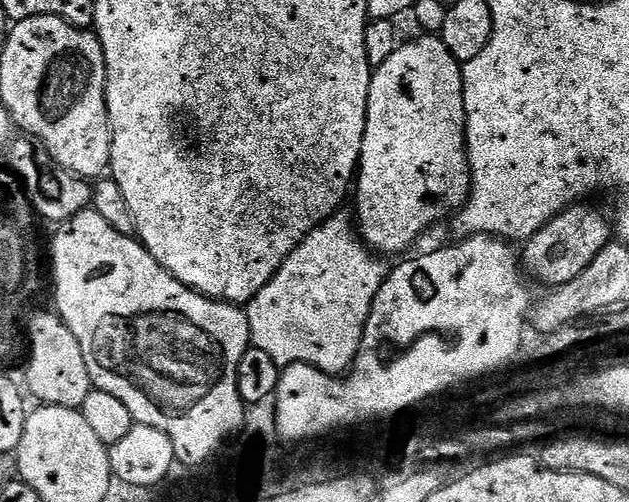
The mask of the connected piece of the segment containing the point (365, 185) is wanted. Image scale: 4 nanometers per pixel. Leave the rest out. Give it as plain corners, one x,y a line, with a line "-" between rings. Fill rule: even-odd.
424,33
419,37
421,39
412,39
409,43
401,42
396,51
390,53
386,65
373,70
366,133
362,141
358,174
354,179
354,222
361,239
384,257
406,250
435,223
455,216
468,202
468,194
472,191
468,146
464,136
466,109
462,64
452,56
450,49
446,49
443,39
432,33

